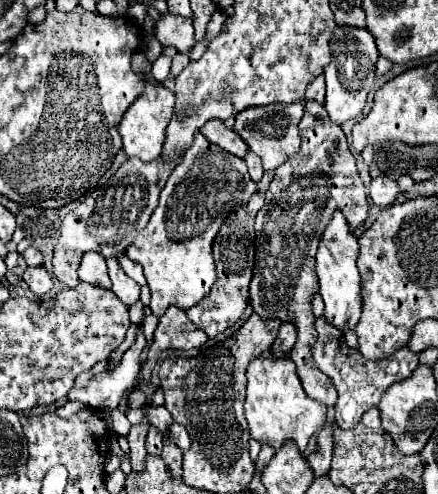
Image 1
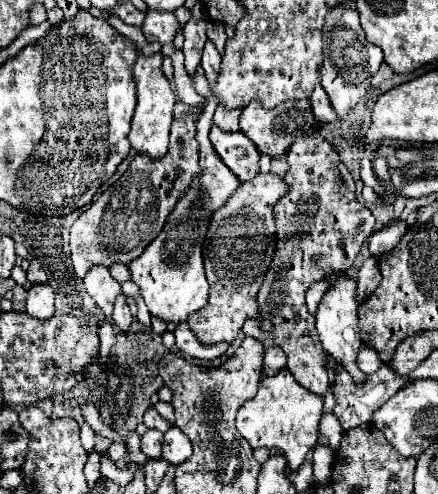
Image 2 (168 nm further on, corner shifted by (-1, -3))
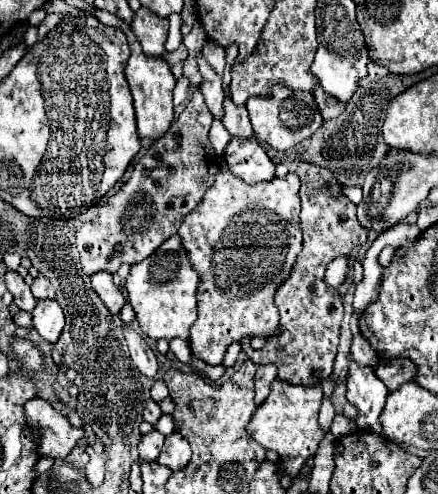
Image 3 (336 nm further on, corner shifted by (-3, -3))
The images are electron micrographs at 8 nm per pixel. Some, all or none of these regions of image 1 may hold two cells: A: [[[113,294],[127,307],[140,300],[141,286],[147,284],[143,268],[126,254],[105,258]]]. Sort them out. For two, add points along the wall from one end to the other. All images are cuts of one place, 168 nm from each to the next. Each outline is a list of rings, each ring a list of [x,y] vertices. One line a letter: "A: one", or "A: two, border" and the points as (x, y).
A: two, border (117, 257), (117, 264), (140, 286)

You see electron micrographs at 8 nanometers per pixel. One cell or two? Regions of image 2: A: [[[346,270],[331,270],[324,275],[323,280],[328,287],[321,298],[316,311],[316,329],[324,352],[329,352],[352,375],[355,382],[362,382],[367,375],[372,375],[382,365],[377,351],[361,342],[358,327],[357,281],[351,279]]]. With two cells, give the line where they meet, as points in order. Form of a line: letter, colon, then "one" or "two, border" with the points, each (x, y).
A: two, border (362, 344), (356, 352), (357, 355), (354, 361), (357, 367), (366, 375)

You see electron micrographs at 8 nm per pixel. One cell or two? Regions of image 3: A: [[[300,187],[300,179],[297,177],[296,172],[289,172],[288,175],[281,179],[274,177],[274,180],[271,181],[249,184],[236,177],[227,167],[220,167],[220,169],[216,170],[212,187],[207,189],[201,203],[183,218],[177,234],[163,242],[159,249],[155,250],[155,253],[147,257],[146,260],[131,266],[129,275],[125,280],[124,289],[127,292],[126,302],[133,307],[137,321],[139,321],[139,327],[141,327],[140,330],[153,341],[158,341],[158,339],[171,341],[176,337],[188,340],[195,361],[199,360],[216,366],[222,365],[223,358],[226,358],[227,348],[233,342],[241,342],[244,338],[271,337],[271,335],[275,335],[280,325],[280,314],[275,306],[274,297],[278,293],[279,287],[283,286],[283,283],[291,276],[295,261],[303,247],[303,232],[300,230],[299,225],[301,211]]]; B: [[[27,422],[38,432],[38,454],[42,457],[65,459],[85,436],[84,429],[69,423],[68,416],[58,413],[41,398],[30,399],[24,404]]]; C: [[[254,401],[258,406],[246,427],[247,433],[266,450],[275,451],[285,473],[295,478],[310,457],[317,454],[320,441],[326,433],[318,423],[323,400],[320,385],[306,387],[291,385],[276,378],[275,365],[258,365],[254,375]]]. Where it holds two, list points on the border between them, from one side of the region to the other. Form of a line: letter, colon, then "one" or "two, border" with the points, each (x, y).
A: two, border (177, 233), (181, 248), (198, 277), (195, 292), (196, 319), (189, 327), (188, 340)
B: one
C: two, border (275, 377), (270, 383), (266, 398), (258, 406)

